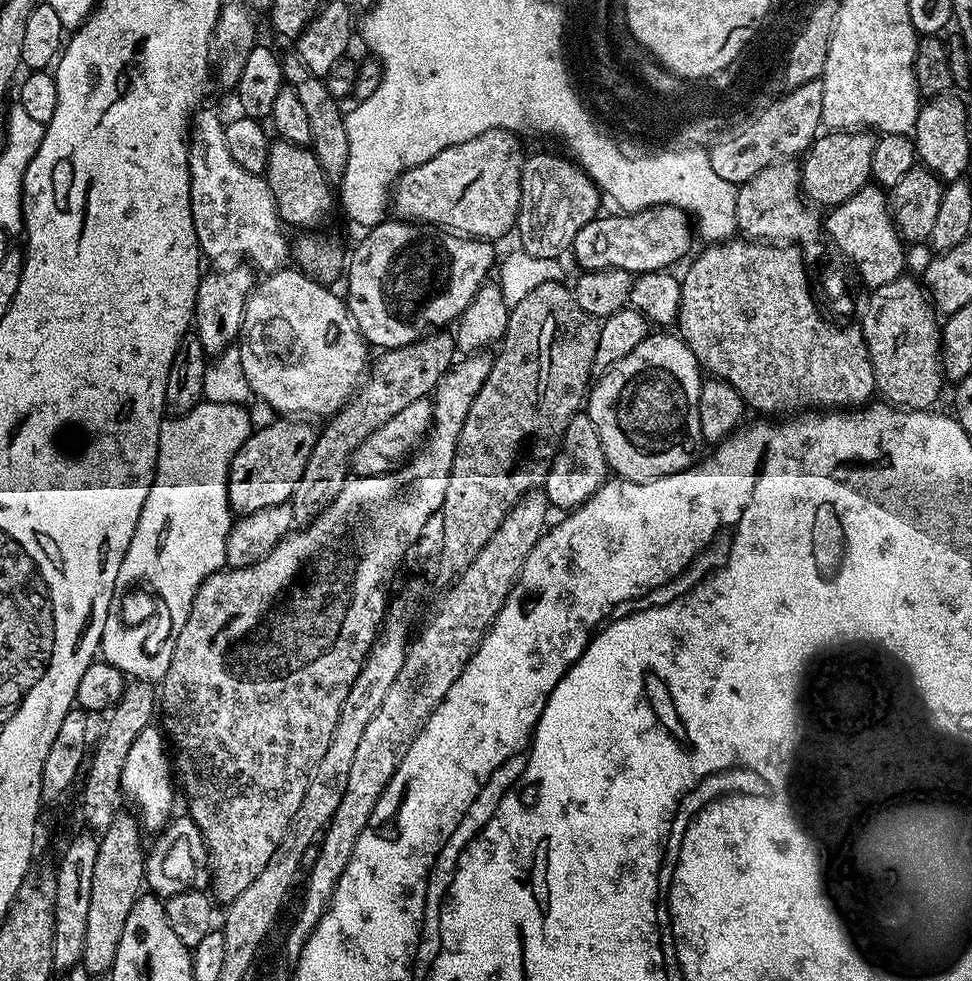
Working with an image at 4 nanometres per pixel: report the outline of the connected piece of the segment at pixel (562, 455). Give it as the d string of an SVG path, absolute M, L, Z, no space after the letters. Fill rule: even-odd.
M581 410L574 418L570 418L570 426L566 426L566 434L560 443L559 452L552 460L552 468L544 479L542 490L553 509L573 510L583 507L609 476L610 469L602 450L602 438L598 438L598 430L594 422L590 422L587 411Z

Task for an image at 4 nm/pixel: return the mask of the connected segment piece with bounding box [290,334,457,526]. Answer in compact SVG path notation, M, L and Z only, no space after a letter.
M429 334L405 348L381 351L377 355L380 357L377 360L375 357L371 365L370 375L359 385L347 407L325 423L328 425L325 426L324 432L322 428L317 435L310 462L306 462L306 470L302 470L298 486L294 486L290 503L297 525L311 524L338 498L338 494L350 479L352 453L359 449L360 443L371 432L378 430L378 426L382 426L394 414L406 410L410 402L418 402L435 393L440 379L453 367L452 356L457 355L455 339L451 335L440 335L444 334Z

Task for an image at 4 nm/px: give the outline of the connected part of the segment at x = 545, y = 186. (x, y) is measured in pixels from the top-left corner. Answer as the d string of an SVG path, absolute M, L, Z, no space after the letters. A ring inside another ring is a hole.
M529 155L524 162L522 180L524 183L522 192L526 197L526 216L528 212L528 229L523 229L522 232L523 251L534 258L556 260L563 252L567 253L571 249L575 235L598 216L601 211L599 208L602 193L575 163L567 164L556 156Z

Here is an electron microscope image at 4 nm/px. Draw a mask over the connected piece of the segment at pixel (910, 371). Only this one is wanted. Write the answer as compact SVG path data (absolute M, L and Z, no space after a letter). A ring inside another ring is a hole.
M901 278L881 288L871 289L869 296L872 297L864 304L864 313L860 316L858 327L868 348L876 392L884 395L889 405L910 412L923 412L935 405L932 403L939 398L940 387L945 387L946 381L940 363L942 324L939 319L935 320L937 317L934 315L933 305L926 299L925 289L919 283L916 285L915 282L917 281L912 278Z

